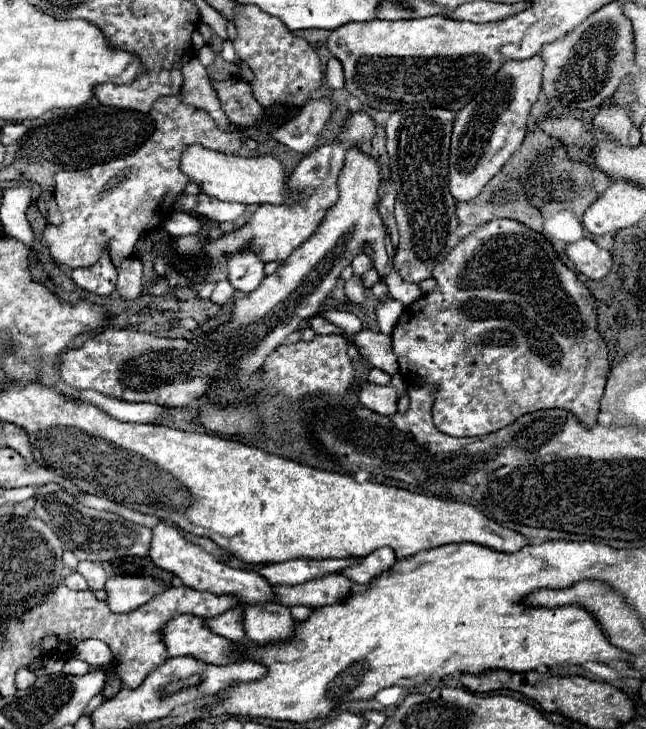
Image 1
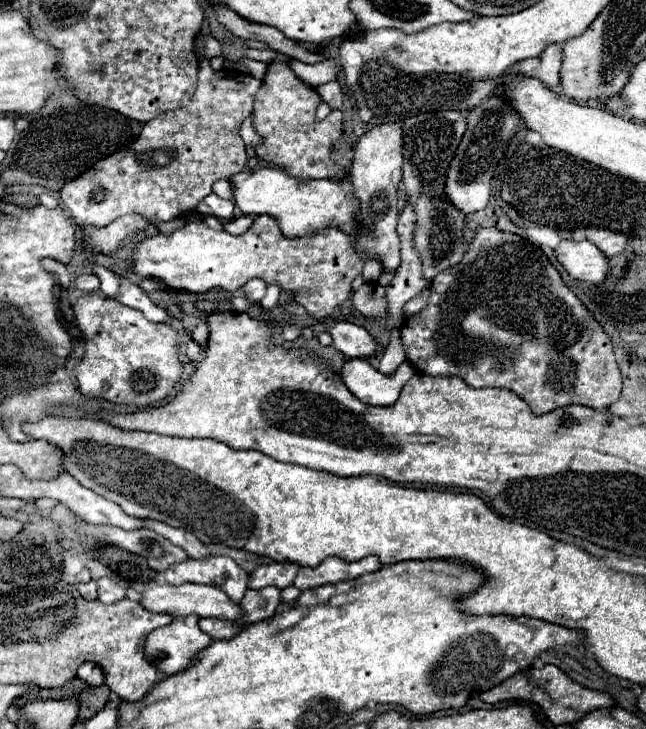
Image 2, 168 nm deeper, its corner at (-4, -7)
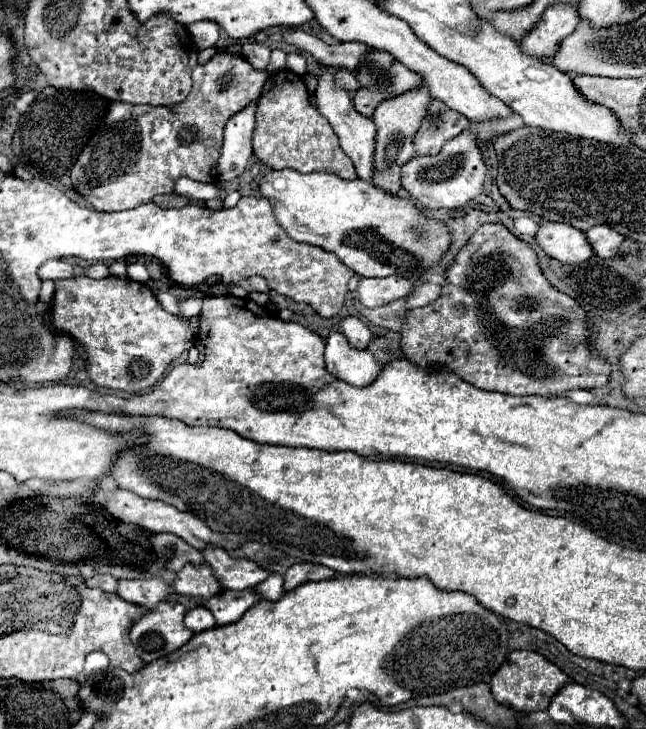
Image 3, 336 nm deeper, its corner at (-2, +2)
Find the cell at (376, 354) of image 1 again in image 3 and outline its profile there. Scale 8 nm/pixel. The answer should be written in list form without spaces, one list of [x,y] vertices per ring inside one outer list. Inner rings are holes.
[[[354,316],[342,318],[340,324],[338,324],[338,330],[340,330],[340,332],[348,338],[348,342],[350,342],[354,348],[358,348],[358,350],[366,348],[366,346],[368,346],[368,340],[370,340],[370,336],[372,336],[372,332],[368,330],[368,326],[366,326],[362,320],[354,318]]]

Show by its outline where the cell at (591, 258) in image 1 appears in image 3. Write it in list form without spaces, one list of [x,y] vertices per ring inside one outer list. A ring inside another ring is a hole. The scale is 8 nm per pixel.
[[[542,222],[536,242],[550,258],[570,266],[578,266],[594,254],[586,234],[562,222]]]

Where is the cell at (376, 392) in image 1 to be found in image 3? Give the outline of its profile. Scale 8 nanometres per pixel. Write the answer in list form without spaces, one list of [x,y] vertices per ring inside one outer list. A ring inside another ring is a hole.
[[[340,332],[328,334],[324,360],[330,374],[356,388],[370,386],[382,370],[382,364],[378,364],[368,350],[352,348]]]

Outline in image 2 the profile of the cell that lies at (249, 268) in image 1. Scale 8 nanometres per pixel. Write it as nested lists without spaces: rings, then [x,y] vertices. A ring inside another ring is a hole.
[[[250,279],[244,287],[244,295],[252,301],[252,303],[260,303],[260,299],[266,293],[266,283],[262,279]]]

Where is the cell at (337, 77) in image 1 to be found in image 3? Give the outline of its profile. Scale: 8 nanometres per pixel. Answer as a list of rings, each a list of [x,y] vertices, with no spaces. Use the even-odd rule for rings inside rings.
[[[288,54],[288,58],[286,58],[286,68],[288,70],[292,70],[292,72],[296,72],[298,76],[304,76],[306,72],[308,72],[308,66],[306,66],[306,58],[302,56],[302,54]]]

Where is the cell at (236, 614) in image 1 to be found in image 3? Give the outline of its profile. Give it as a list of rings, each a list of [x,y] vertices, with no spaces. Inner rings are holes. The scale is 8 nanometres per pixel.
[[[202,606],[188,610],[188,612],[186,612],[184,622],[186,622],[186,628],[190,628],[192,632],[210,630],[210,628],[214,628],[214,626],[216,626],[216,620],[214,620],[212,612],[210,612],[210,610],[206,610],[206,608],[202,608]]]

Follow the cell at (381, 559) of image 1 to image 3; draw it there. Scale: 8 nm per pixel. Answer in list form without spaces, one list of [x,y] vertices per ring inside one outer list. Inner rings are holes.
[[[292,564],[284,574],[284,590],[288,592],[308,580],[326,580],[332,576],[334,572],[322,564]]]

